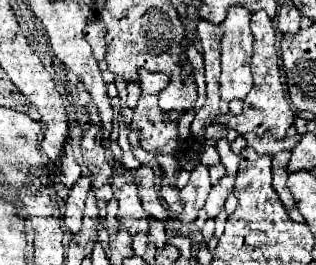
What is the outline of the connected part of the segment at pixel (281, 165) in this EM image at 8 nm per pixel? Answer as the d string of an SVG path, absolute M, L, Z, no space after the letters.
M284 150L284 152L278 152L274 156L274 162L272 162L272 174L274 174L274 190L278 192L286 212L290 212L294 208L294 198L286 186L286 178L288 178L288 160L290 160L290 152Z

